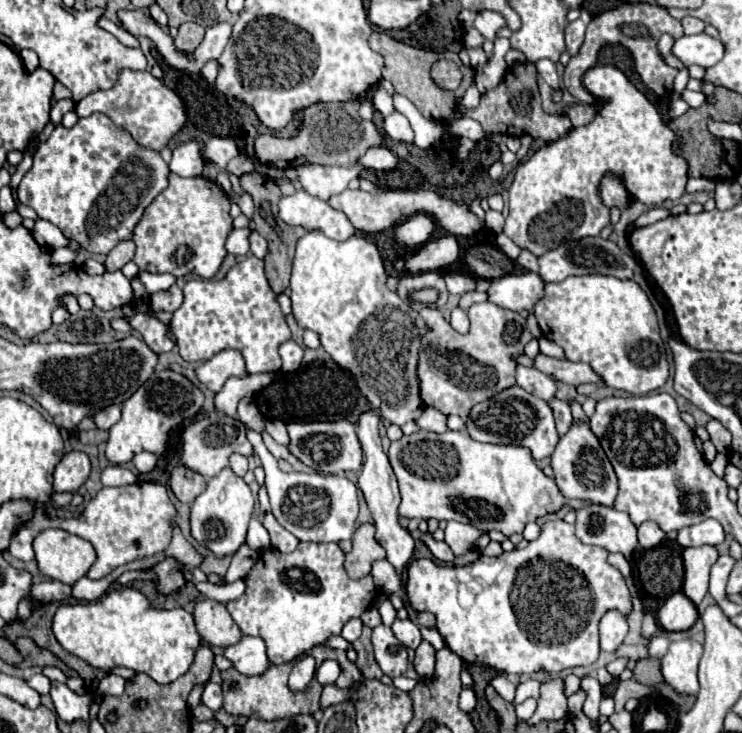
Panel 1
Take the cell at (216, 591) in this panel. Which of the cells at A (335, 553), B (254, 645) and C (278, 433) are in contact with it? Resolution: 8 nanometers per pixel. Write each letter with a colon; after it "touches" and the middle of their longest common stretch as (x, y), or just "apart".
A: touches (241, 595)
B: apart
C: apart

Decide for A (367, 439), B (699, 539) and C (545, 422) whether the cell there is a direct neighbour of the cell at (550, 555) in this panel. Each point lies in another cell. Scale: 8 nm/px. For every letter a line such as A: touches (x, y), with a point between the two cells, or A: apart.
A: touches (408, 566)
B: apart
C: apart

